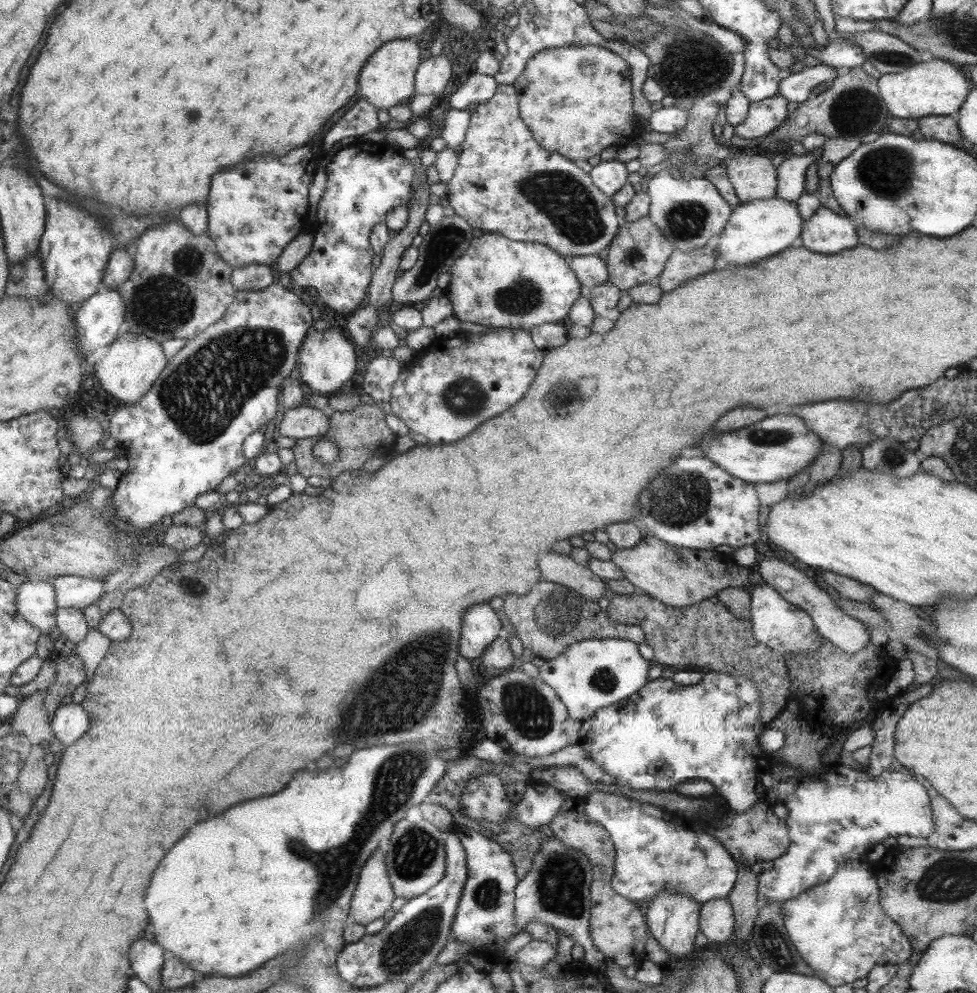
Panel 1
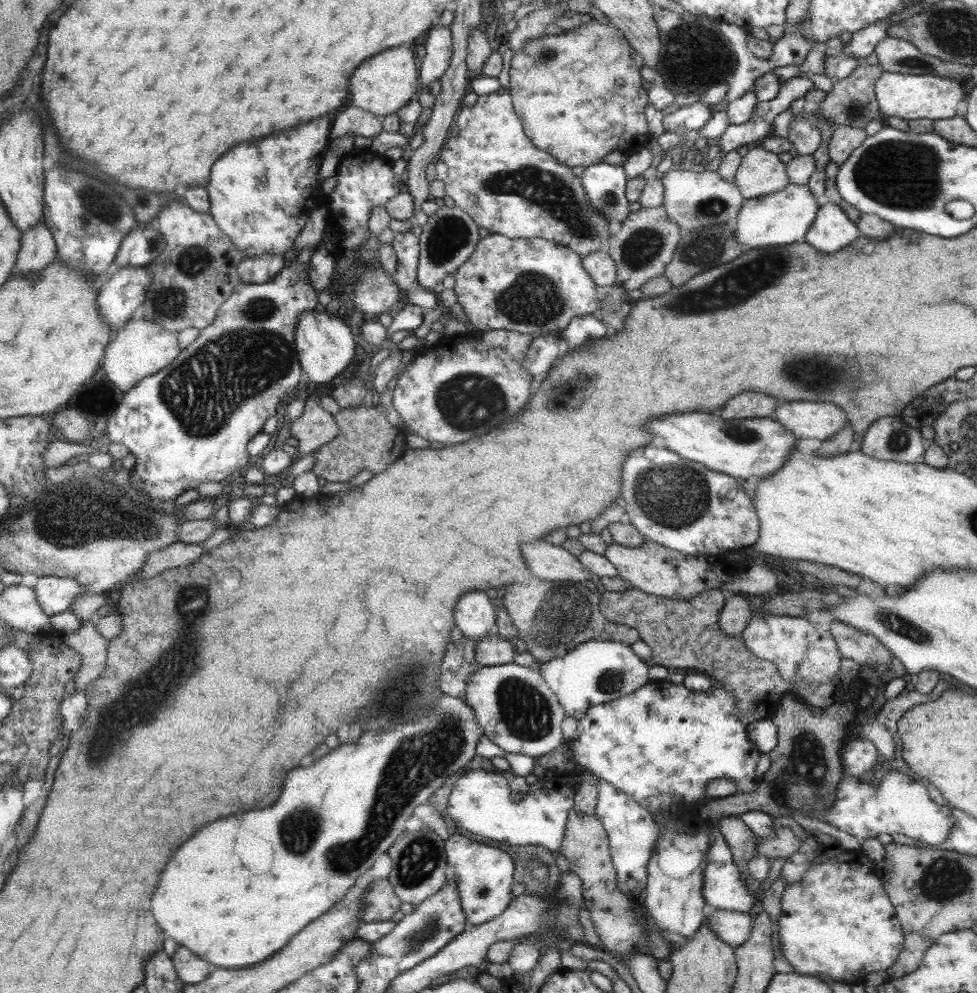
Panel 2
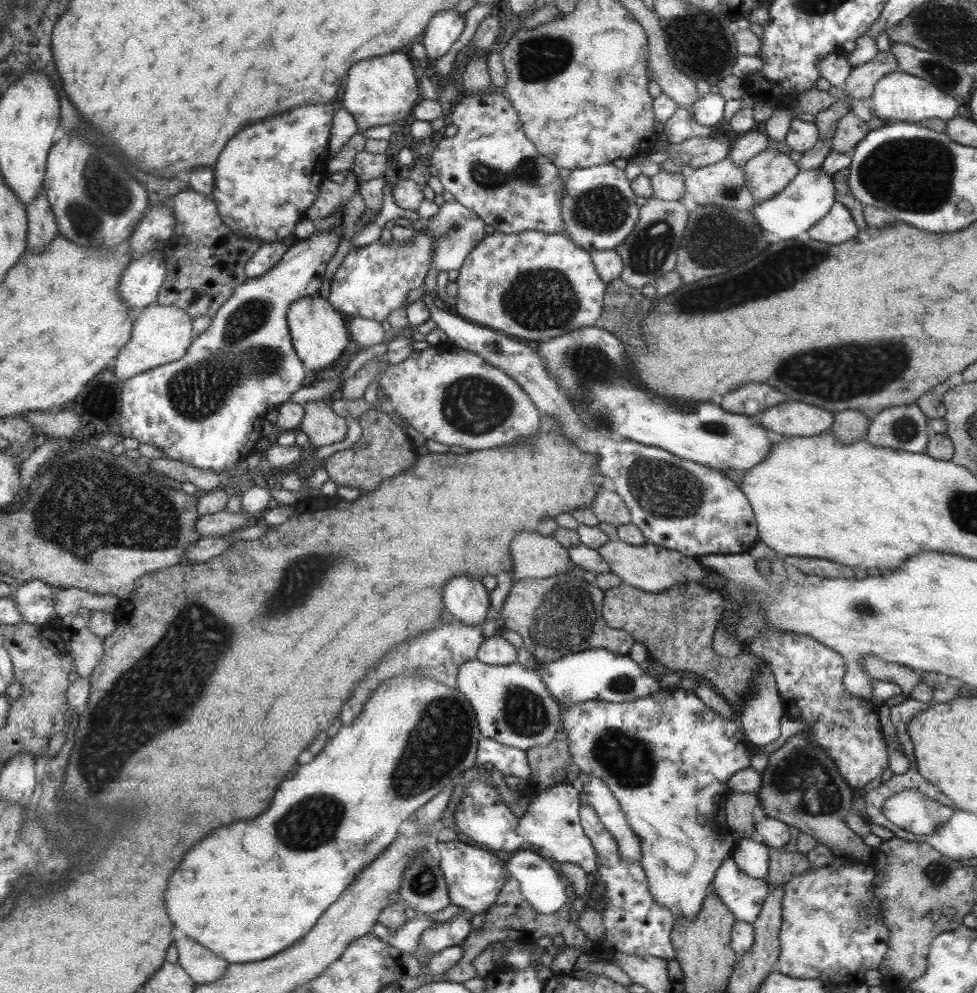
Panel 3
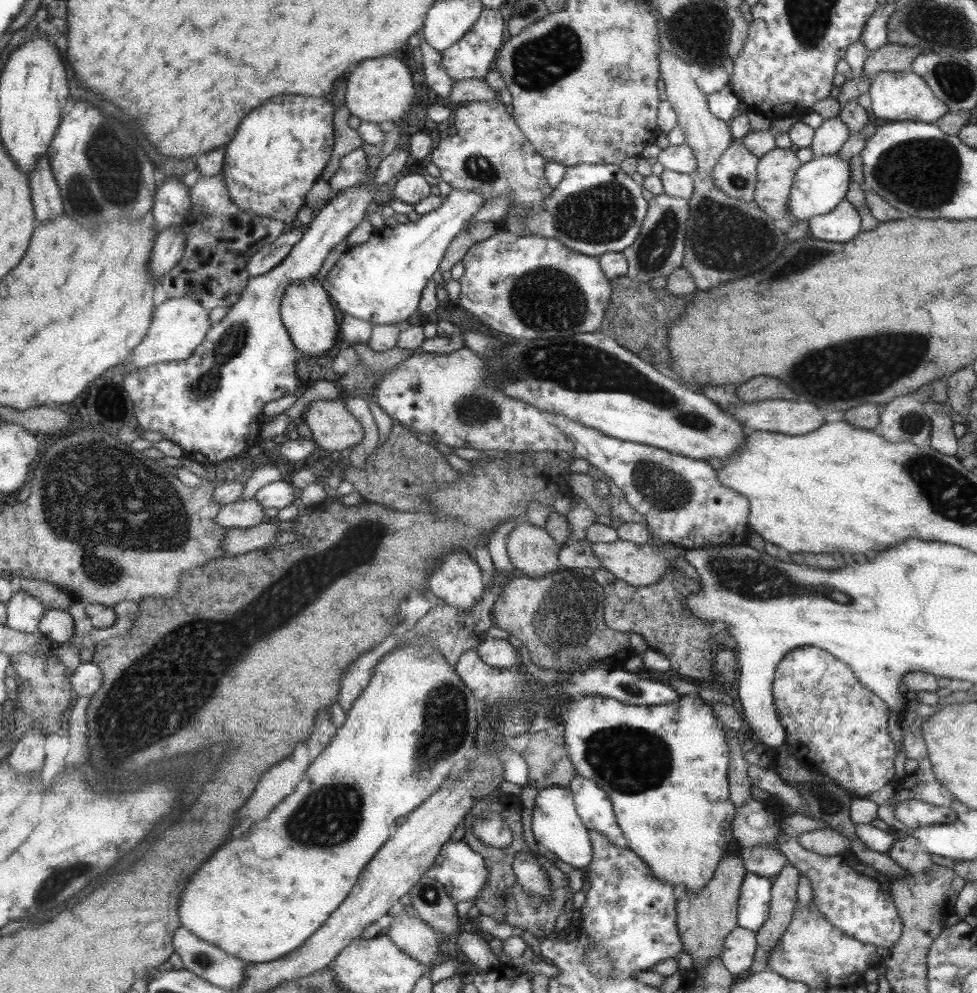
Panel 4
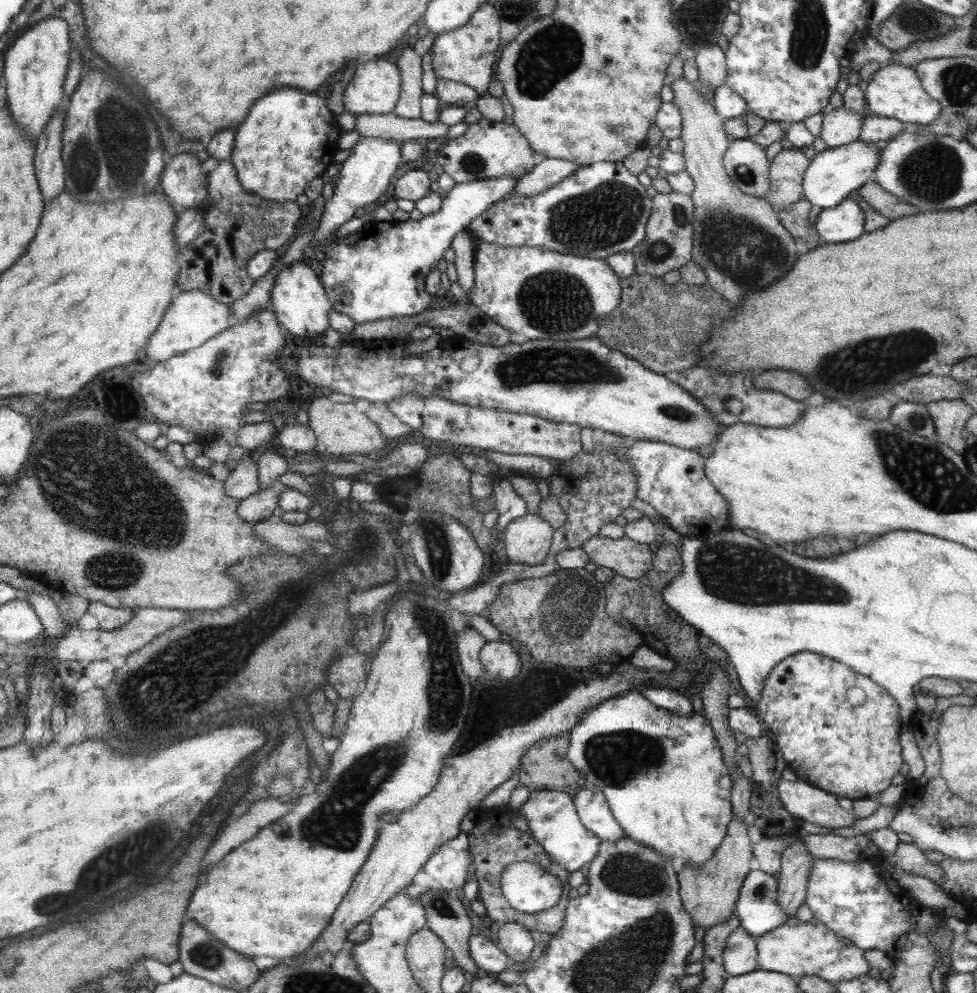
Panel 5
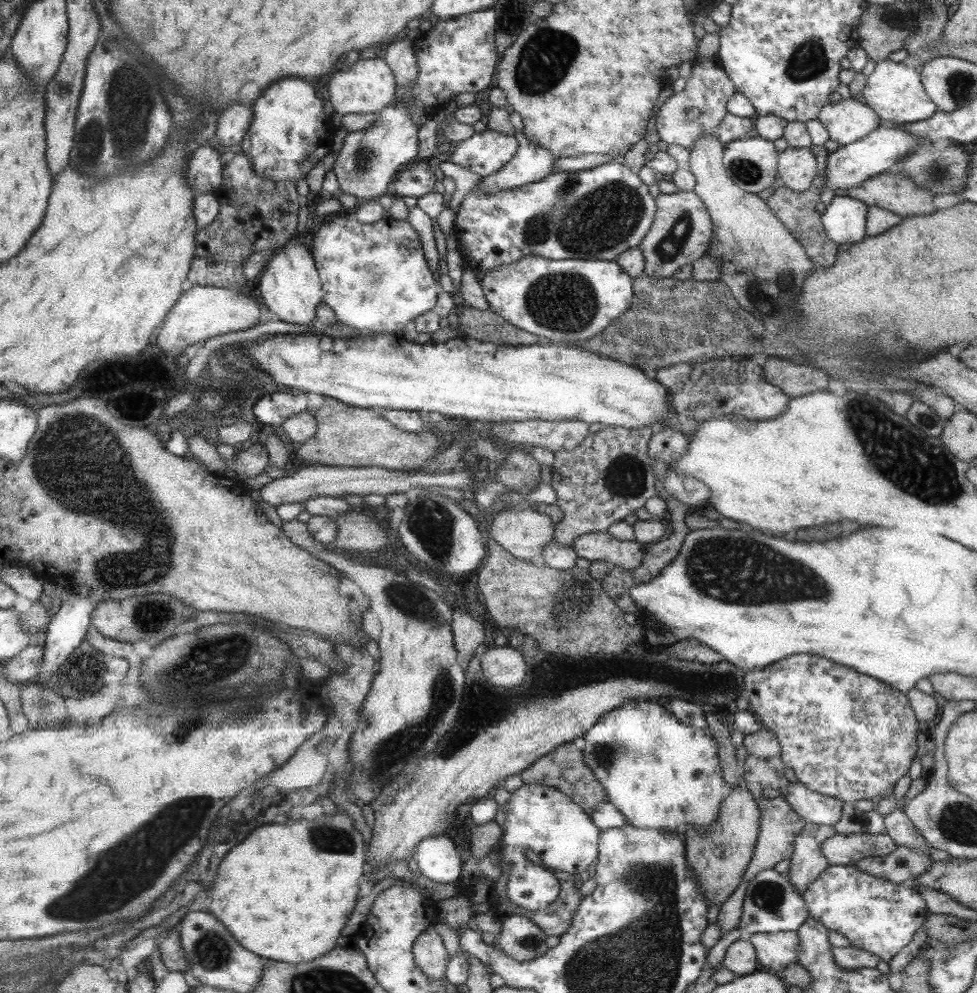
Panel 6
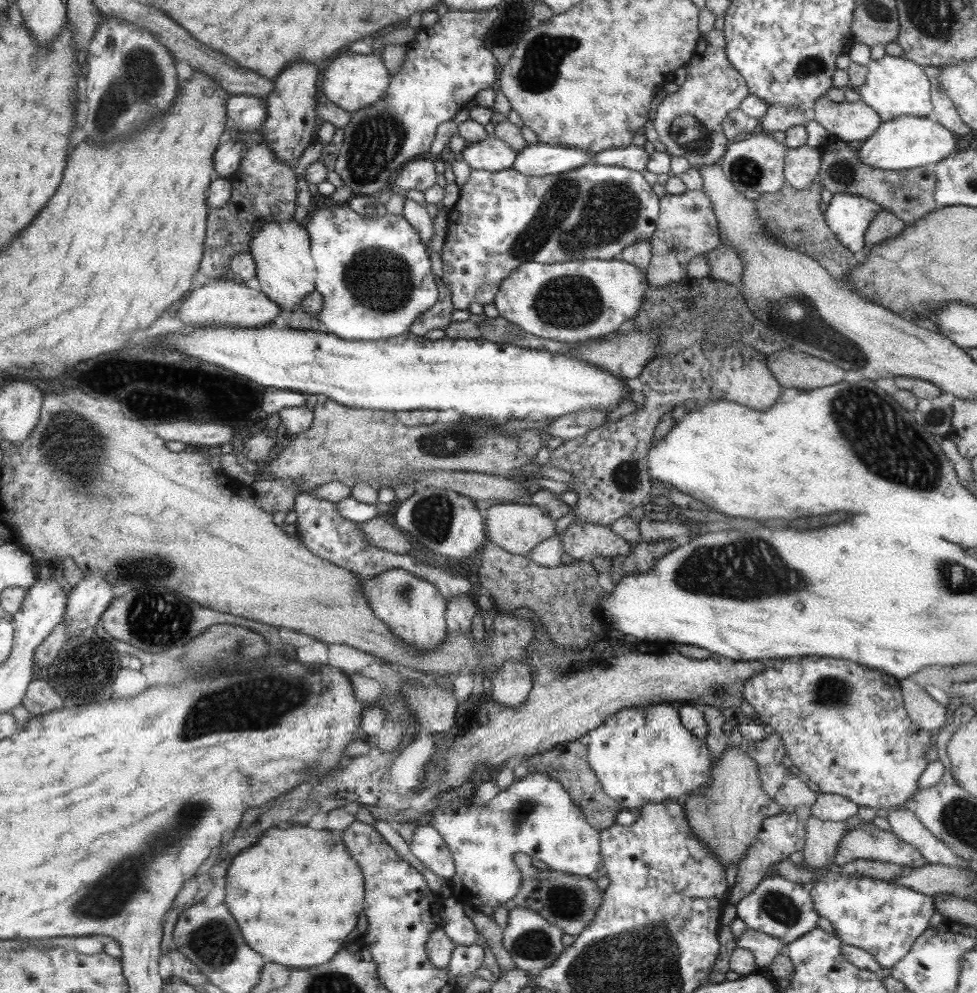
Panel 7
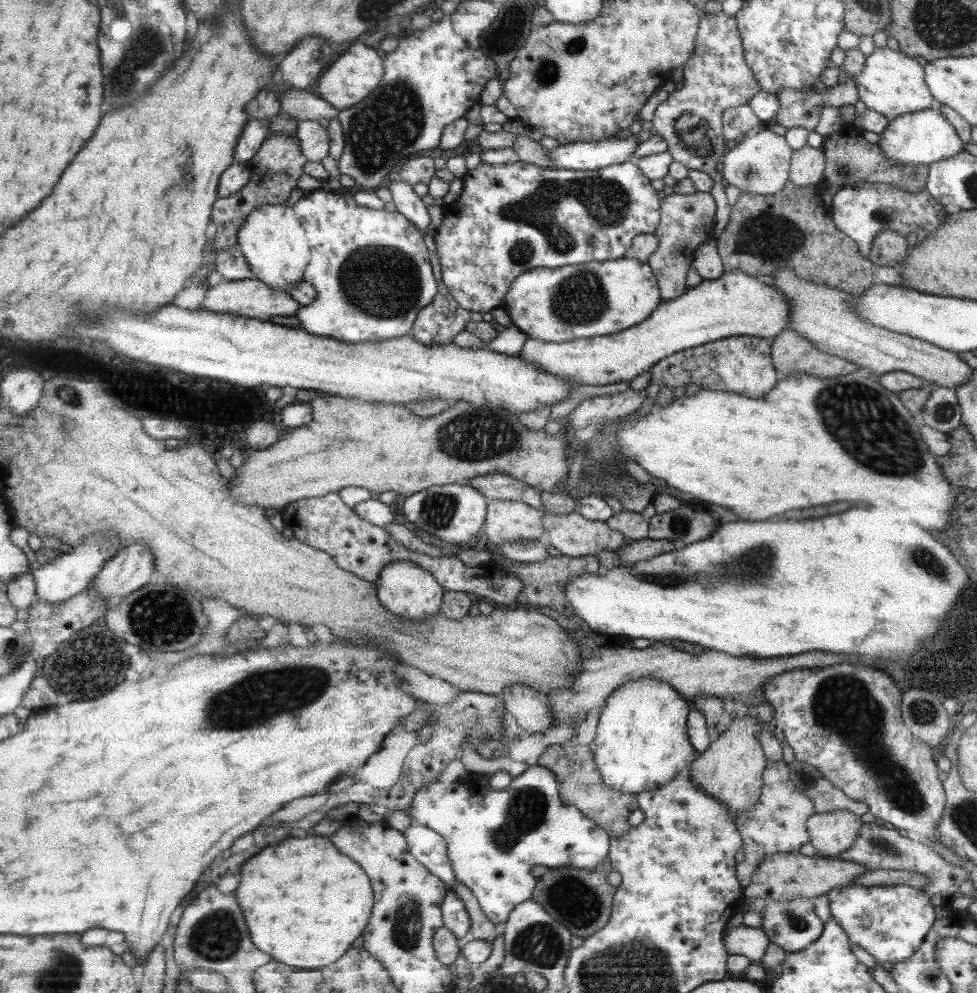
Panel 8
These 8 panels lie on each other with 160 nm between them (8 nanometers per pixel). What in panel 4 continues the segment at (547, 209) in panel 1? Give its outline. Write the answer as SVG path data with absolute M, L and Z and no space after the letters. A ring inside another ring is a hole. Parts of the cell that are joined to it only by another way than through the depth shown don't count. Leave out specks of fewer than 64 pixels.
M497 99L458 104L454 106L453 122L456 133L453 136L440 139L429 153L428 160L440 170L439 180L447 182L451 189L481 194L481 197L484 198L483 202L495 197L509 197L511 199L510 205L504 214L508 220L512 220L512 218L520 220L526 214L540 212L544 199L551 192L547 180L543 177L545 174L543 166L547 160L536 152L528 139L524 138L524 134L512 119L510 109L505 108Z

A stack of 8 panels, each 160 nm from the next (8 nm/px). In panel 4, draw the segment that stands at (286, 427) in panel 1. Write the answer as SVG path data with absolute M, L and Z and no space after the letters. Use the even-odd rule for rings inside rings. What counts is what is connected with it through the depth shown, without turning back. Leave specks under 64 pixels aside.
M312 401L300 420L311 431L311 437L322 450L341 451L356 445L364 437L360 422L349 414L341 401Z

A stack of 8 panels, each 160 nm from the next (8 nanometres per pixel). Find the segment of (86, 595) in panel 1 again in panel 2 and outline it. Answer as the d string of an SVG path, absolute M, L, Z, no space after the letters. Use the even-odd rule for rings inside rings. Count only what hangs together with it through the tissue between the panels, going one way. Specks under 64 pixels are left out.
M39 577L34 589L49 616L69 611L86 590L73 577Z

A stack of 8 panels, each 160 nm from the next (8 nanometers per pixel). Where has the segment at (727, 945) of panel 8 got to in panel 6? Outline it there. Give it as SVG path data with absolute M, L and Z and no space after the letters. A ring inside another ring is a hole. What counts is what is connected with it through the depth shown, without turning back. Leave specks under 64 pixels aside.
M796 932L756 933L748 942L753 946L757 962L779 975L790 964L798 962Z

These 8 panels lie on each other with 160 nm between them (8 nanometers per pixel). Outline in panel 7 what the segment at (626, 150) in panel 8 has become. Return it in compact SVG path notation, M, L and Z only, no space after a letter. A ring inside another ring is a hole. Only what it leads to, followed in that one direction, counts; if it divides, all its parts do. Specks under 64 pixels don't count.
M535 141L531 144L527 143L519 152L516 152L516 160L511 167L525 176L549 176L591 163L590 158L593 153L595 152L585 152L576 148L565 148Z

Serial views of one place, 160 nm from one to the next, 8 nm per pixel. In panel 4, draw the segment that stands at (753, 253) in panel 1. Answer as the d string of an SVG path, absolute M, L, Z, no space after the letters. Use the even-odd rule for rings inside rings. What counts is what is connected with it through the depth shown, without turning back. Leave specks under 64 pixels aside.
M836 154L812 157L808 162L800 164L792 179L791 196L788 200L788 216L796 220L809 220L812 216L821 216L831 212L848 192L848 161L841 160Z

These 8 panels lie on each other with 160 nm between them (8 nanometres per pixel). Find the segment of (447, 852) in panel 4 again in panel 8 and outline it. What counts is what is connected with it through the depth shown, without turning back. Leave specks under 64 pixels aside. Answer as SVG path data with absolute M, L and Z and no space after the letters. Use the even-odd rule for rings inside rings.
M412 823L403 835L408 843L408 851L432 876L440 878L445 884L455 882L447 845L440 833Z

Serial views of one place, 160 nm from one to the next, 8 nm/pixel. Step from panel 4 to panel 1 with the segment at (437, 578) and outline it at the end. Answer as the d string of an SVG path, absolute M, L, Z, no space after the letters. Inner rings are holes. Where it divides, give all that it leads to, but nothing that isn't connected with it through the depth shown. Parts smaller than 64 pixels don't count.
M487 603L471 606L464 614L461 627L461 656L469 662L477 663L479 656L498 637L499 630L502 630L501 622Z

